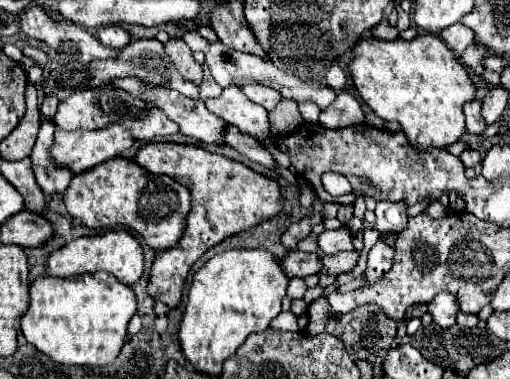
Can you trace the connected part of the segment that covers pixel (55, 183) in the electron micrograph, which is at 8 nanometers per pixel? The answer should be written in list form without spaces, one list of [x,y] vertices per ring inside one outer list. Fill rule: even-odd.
[[[42,117],[40,133],[38,133],[36,145],[30,155],[36,181],[38,181],[40,189],[48,195],[64,193],[72,179],[72,171],[68,167],[60,167],[58,163],[54,163],[54,159],[50,155],[50,145],[54,143],[54,131],[56,131],[56,125],[52,123],[52,119]]]

